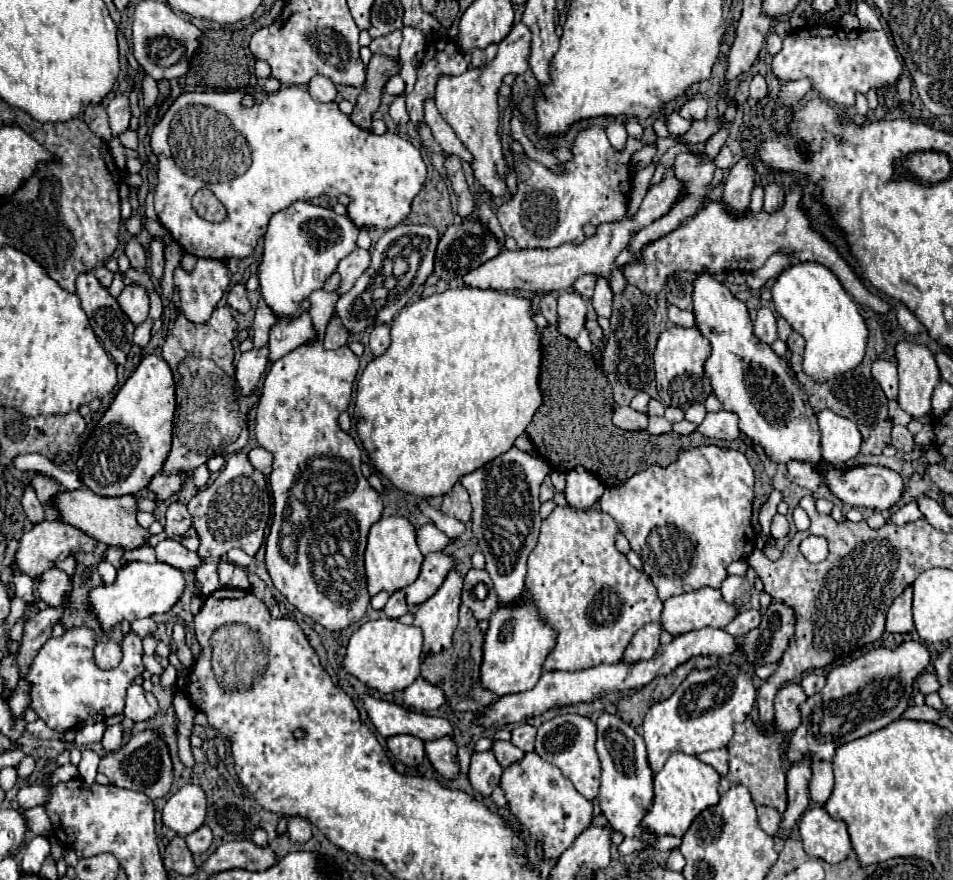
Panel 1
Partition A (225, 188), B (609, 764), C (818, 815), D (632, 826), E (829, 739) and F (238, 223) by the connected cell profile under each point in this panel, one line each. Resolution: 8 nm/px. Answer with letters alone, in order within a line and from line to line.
A F
B D
C
E

